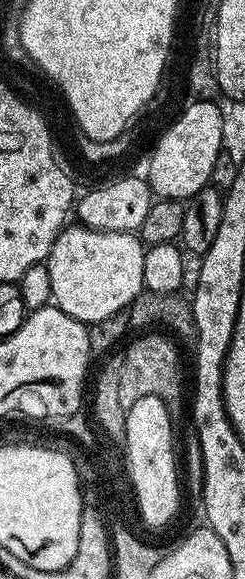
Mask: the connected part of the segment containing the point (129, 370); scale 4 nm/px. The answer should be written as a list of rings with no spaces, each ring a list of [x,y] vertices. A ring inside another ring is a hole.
[[[138,334],[121,357],[119,400],[131,408],[140,398],[155,396],[166,404],[171,418],[178,418],[182,412],[182,360],[178,357],[179,345],[166,334]]]

